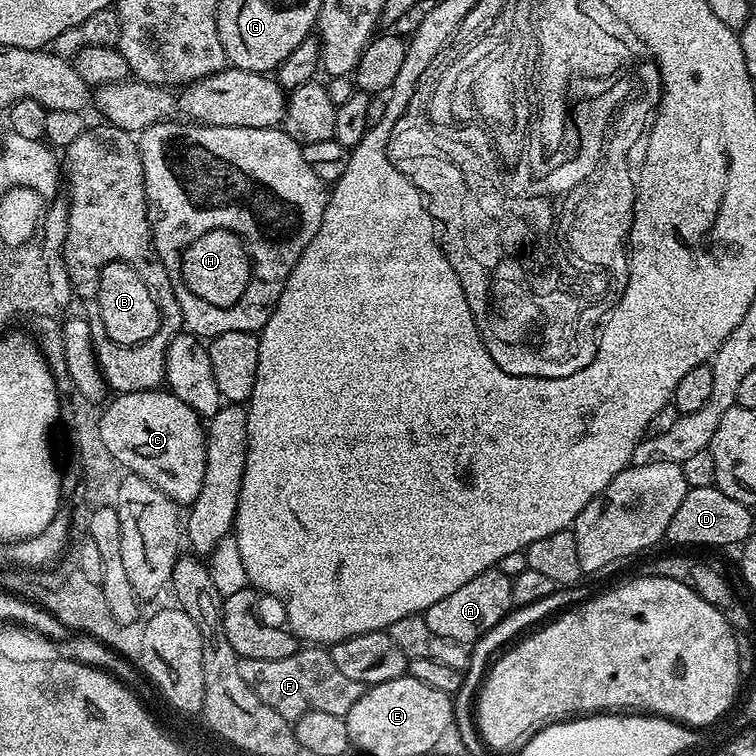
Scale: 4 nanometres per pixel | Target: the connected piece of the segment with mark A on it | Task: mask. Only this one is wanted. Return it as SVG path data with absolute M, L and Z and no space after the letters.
M494 567L478 574L478 578L470 578L466 586L461 586L459 590L454 590L454 594L442 598L442 602L434 602L434 606L430 606L422 615L426 626L430 626L434 634L472 646L480 636L502 622L513 608L512 577L502 574L499 567Z

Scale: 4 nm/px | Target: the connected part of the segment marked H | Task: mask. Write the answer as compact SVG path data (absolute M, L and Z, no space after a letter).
M225 228L210 230L180 253L178 261L183 287L189 290L210 308L232 308L246 294L246 286L252 280L252 261L249 249L240 235Z

